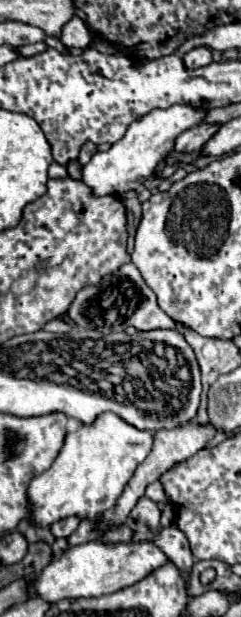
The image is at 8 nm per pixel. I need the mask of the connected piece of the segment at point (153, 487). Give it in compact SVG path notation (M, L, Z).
M154 481L154 483L150 483L150 485L146 487L146 491L144 491L144 495L146 495L148 499L152 499L152 501L156 501L156 503L168 503L168 499L166 499L166 493L162 491L162 485L160 485L158 481Z

